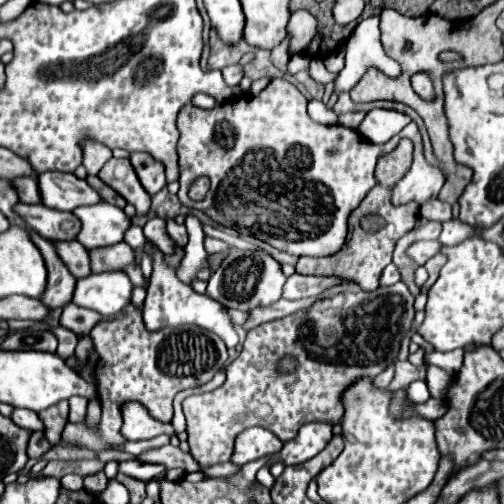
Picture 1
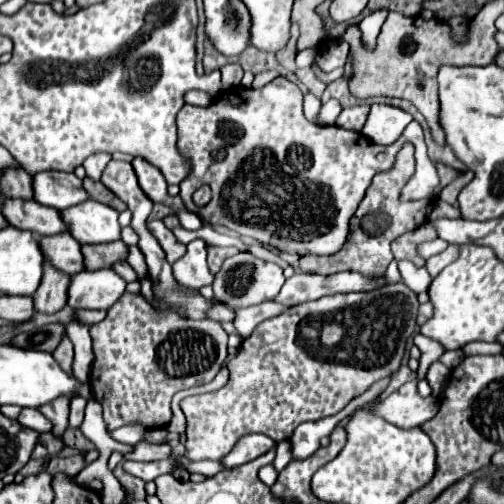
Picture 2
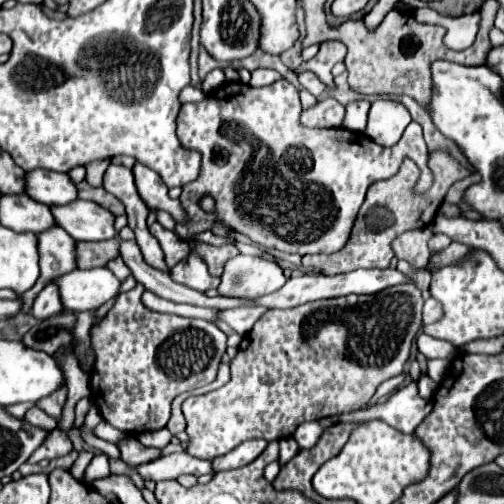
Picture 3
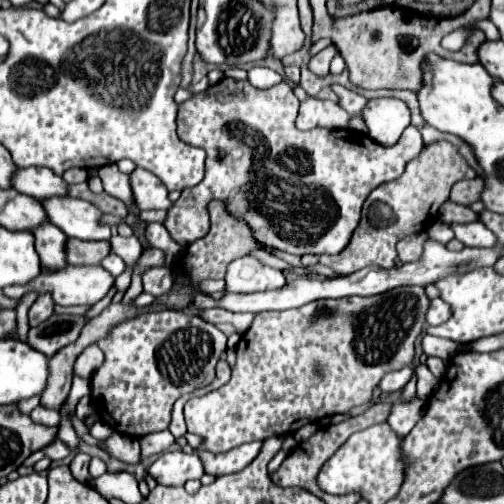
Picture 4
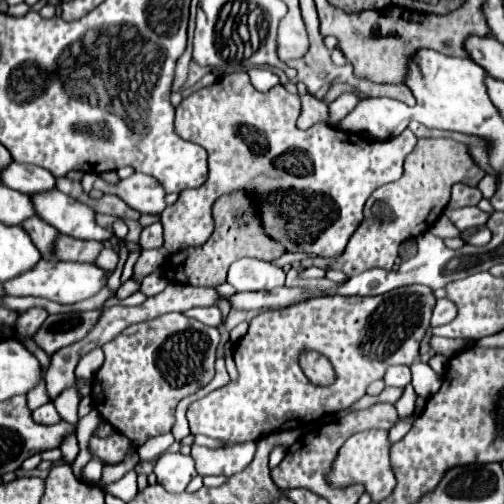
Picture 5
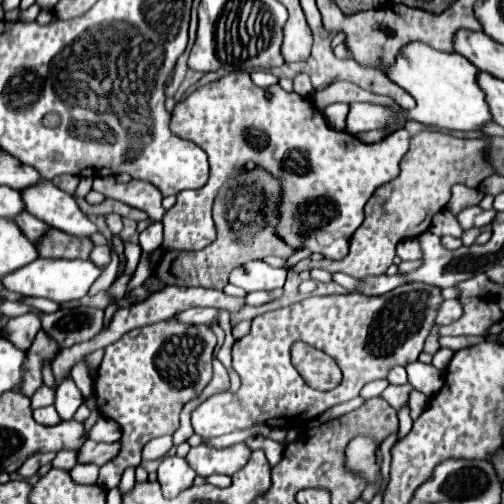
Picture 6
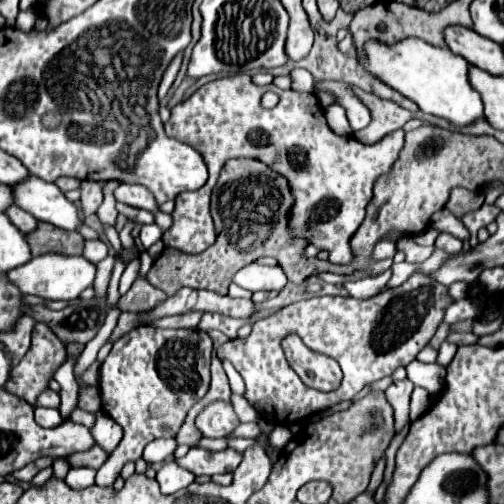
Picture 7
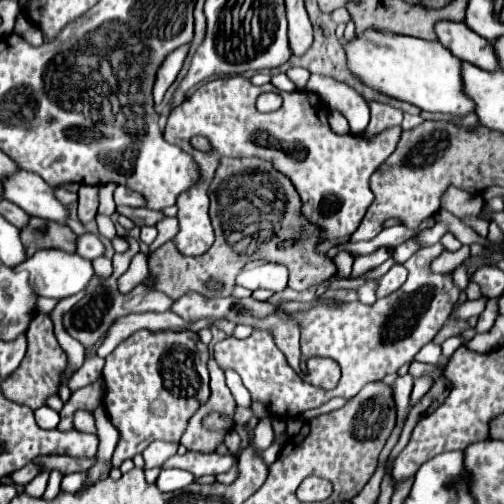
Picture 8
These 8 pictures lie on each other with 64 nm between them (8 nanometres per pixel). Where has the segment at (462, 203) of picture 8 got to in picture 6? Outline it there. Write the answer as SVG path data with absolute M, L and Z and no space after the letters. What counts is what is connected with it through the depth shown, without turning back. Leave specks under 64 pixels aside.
M456 184L452 188L452 198L450 198L448 204L450 204L450 210L454 210L454 214L458 214L460 210L464 210L468 206L476 206L482 198L484 198L484 194L480 190Z

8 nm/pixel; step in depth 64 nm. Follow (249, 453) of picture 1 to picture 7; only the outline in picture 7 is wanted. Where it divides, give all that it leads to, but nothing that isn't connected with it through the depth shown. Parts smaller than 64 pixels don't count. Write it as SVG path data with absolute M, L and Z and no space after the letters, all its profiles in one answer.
M190 448L190 452L180 458L178 462L188 468L190 472L194 472L196 476L208 474L226 474L226 472L234 472L238 468L242 460L242 452L234 450L234 448L226 448L220 452L212 452L212 450L204 450L204 448Z

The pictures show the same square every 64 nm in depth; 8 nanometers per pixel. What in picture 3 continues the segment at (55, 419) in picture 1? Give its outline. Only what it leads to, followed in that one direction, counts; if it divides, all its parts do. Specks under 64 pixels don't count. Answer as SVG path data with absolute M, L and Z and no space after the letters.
M60 388L58 392L54 392L52 396L40 400L36 406L40 410L44 410L48 416L52 416L54 420L62 420L62 410L64 410L64 404L66 404L66 388Z

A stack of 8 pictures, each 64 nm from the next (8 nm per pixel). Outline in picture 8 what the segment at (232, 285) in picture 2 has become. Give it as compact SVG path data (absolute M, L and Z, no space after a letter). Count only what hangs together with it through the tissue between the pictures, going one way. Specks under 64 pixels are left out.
M264 264L256 268L246 268L236 276L236 284L248 288L248 290L258 290L266 288L272 292L282 292L288 282L288 270L280 264Z

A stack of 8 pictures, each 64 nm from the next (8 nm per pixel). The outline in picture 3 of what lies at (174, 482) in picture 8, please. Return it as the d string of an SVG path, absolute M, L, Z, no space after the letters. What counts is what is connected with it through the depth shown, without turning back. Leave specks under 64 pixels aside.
M176 452L168 456L160 456L158 460L138 464L134 470L144 478L144 480L176 480L180 474L214 474L212 462L210 460L200 460L194 456L188 456L186 452Z

